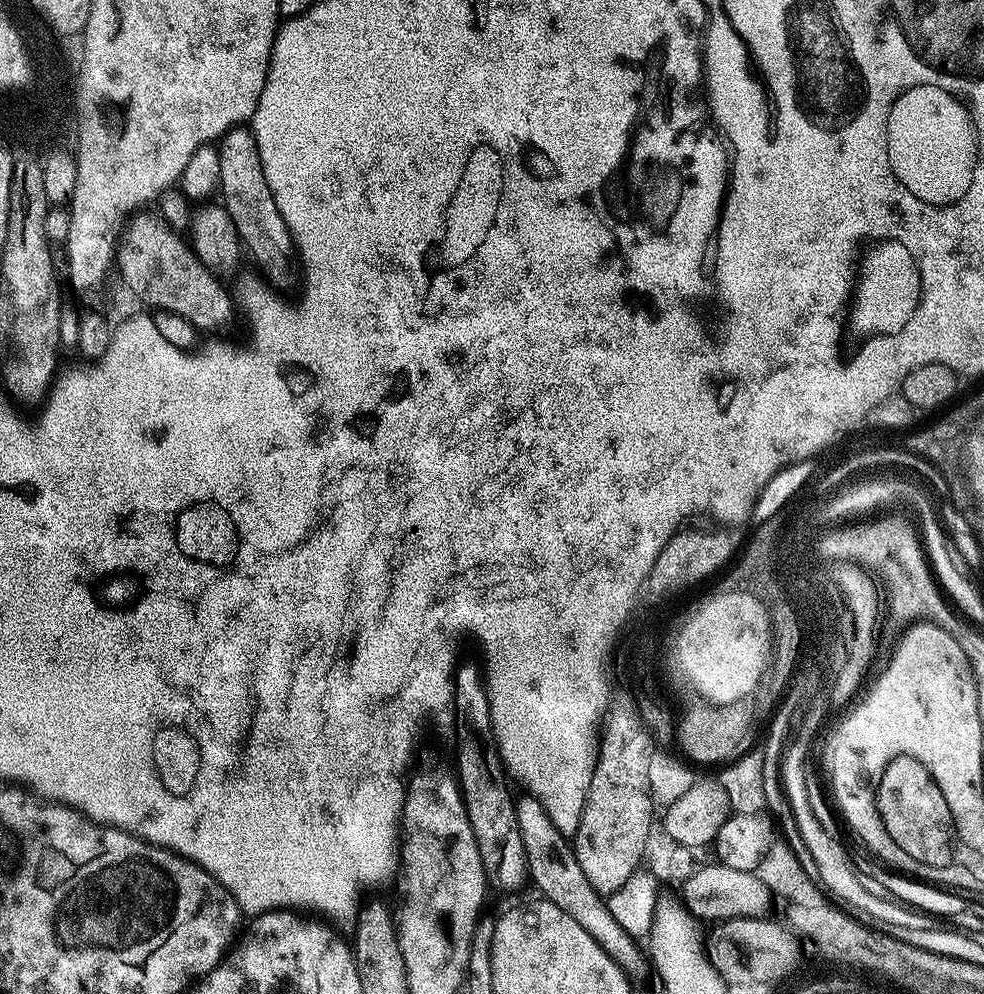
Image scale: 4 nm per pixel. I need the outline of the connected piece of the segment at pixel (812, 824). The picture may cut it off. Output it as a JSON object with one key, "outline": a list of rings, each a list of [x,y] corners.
{"outline":[[[812,796],[804,800],[804,808],[800,808],[800,812],[808,812],[808,816],[794,816],[794,820],[795,822],[800,820],[797,824],[798,830],[801,832],[803,841],[806,842],[807,849],[810,850],[811,857],[814,858],[815,865],[818,866],[819,883],[837,901],[845,900],[850,907],[857,908],[858,911],[865,912],[868,916],[873,916],[881,925],[894,923],[897,926],[908,926],[910,928],[933,927],[934,920],[931,915],[925,915],[923,912],[913,909],[903,909],[900,906],[892,907],[891,904],[880,903],[880,900],[873,899],[872,896],[868,895],[868,892],[862,889],[860,884],[856,883],[855,875],[853,872],[849,872],[848,867],[845,867],[845,863],[843,863],[844,855],[841,855],[840,852],[841,841],[838,839],[832,844],[836,836],[831,831],[827,832],[824,829],[824,824],[820,821],[820,812],[814,807]]]}

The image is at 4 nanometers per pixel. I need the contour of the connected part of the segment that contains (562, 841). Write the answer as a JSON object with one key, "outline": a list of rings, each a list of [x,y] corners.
{"outline":[[[524,794],[524,797],[516,800],[516,817],[518,830],[522,834],[524,853],[528,859],[528,874],[531,883],[536,883],[537,890],[541,892],[539,895],[570,914],[612,959],[624,966],[638,963],[640,952],[632,941],[635,939],[614,920],[605,897],[596,891],[582,872],[569,837],[563,836],[558,826],[550,822],[550,814],[546,814],[535,796]]]}

